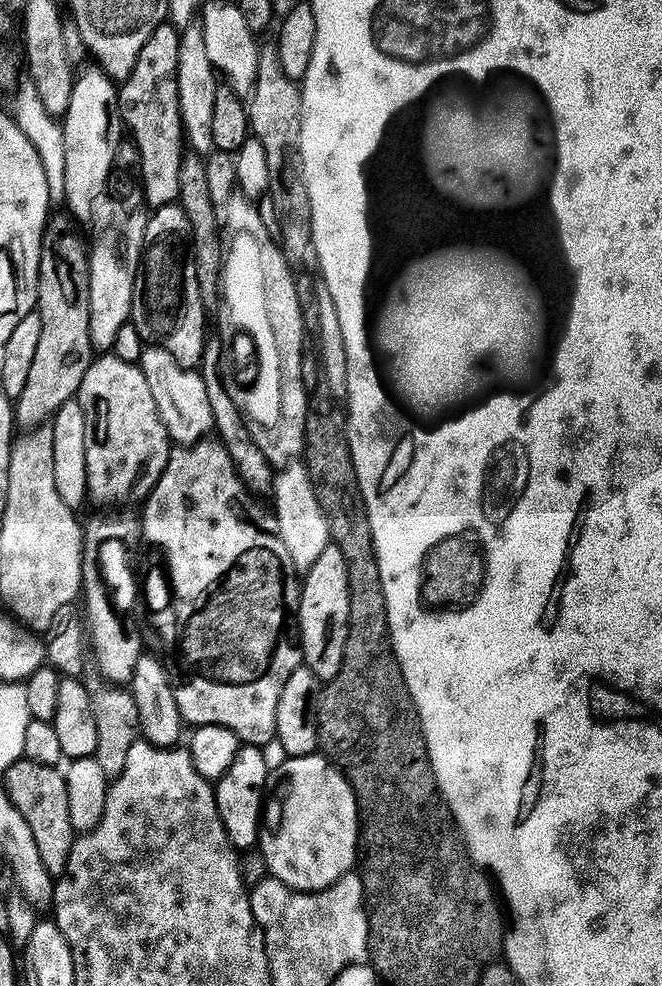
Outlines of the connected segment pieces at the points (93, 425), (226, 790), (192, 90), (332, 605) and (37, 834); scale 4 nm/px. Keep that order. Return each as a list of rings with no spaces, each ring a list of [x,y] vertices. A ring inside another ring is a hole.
[[[112,352],[95,357],[83,375],[76,399],[82,406],[83,416],[86,418],[85,459],[88,500],[98,506],[110,506],[128,500],[145,499],[165,469],[172,441],[157,413],[154,396],[139,365],[133,361],[120,359]]]
[[[246,744],[241,746],[238,754],[234,754],[234,762],[230,762],[230,770],[215,781],[216,805],[222,818],[222,826],[230,838],[230,842],[238,850],[252,850],[257,847],[262,827],[262,805],[266,800],[264,783],[269,783],[270,766],[264,757],[263,747]]]
[[[200,23],[187,24],[179,35],[178,110],[184,127],[184,138],[187,147],[193,153],[208,154],[213,151],[210,126],[214,115],[214,94],[218,87],[218,73],[210,62],[210,54],[206,50],[206,38]]]
[[[329,542],[326,550],[318,554],[314,566],[303,573],[300,586],[300,605],[296,611],[296,627],[300,638],[300,654],[303,667],[314,670],[321,682],[334,679],[342,670],[342,658],[346,654],[346,638],[350,618],[350,586],[348,563],[342,558],[342,550]]]
[[[27,758],[15,760],[2,774],[3,791],[8,793],[10,802],[18,806],[18,814],[30,822],[34,830],[34,842],[38,842],[38,854],[42,854],[42,866],[53,878],[61,876],[70,858],[74,833],[70,822],[70,802],[66,794],[63,771],[50,764],[39,764]]]

